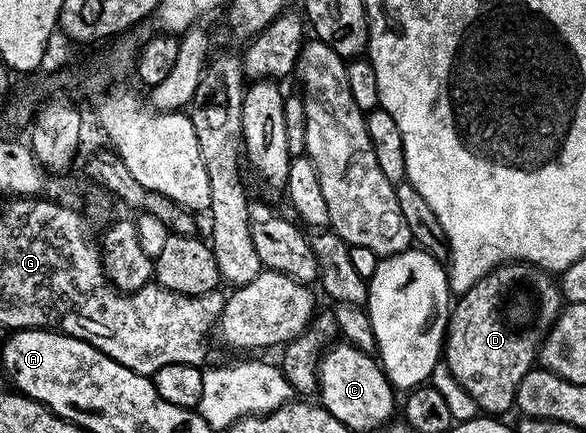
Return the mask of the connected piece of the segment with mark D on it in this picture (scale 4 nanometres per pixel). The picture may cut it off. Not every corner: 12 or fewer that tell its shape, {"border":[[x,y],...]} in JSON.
{"border":[[501,263],[451,306],[442,361],[504,415],[562,308],[557,278]]}

